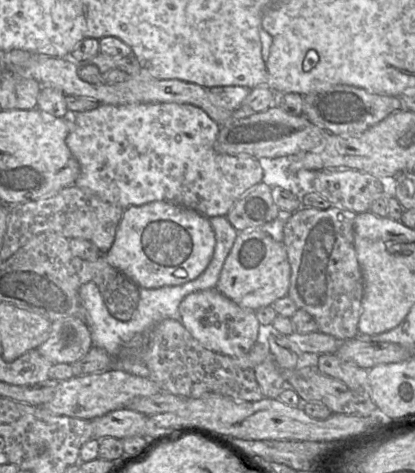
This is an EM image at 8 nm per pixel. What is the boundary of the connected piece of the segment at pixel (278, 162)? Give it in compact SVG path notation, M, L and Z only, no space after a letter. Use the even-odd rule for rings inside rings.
M282 156L277 158L257 158L262 169L262 181L273 187L282 187L298 197L302 197L304 192L297 177L297 172L291 171L289 167L289 157Z

